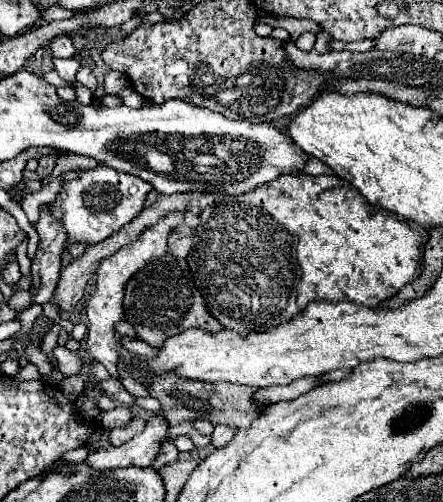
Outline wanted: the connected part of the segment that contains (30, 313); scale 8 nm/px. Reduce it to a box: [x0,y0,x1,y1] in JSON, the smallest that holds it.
[18,305,42,333]

